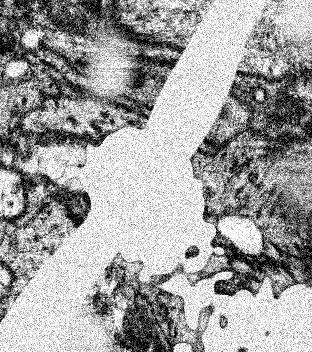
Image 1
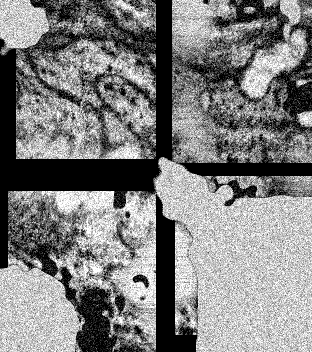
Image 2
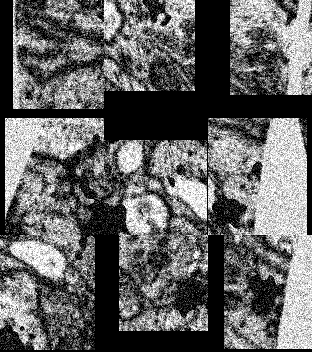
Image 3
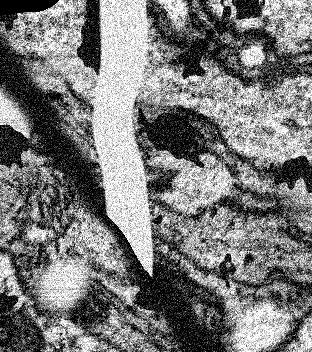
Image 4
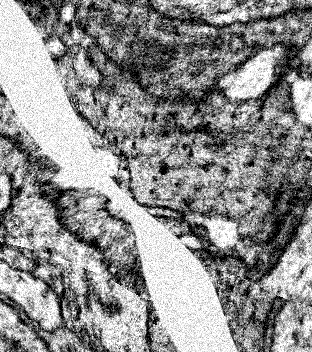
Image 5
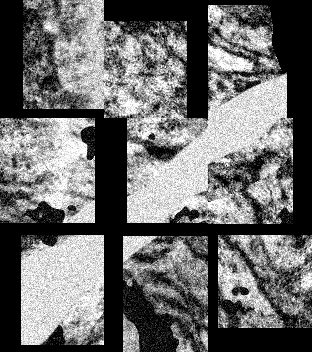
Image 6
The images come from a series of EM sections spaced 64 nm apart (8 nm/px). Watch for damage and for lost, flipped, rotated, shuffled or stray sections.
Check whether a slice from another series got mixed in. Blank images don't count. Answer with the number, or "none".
none

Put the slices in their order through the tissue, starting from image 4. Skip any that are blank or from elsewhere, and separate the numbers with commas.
4, 6, 3, 1, 5, 2

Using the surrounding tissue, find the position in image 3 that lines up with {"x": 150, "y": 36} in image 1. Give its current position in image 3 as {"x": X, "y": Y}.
{"x": 268, "y": 240}

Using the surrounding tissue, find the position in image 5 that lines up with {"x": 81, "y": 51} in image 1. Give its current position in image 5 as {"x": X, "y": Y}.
{"x": 118, "y": 24}

